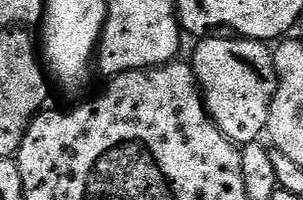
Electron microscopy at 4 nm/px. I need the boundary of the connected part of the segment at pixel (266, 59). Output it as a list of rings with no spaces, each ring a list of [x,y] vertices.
[[[208,35],[196,45],[192,53],[190,64],[196,84],[199,85],[204,98],[204,105],[208,108],[208,115],[214,124],[220,128],[222,135],[229,137],[237,147],[251,146],[265,136],[268,128],[268,116],[272,100],[276,94],[276,68],[272,58],[273,50],[263,41],[241,39],[236,35]]]

